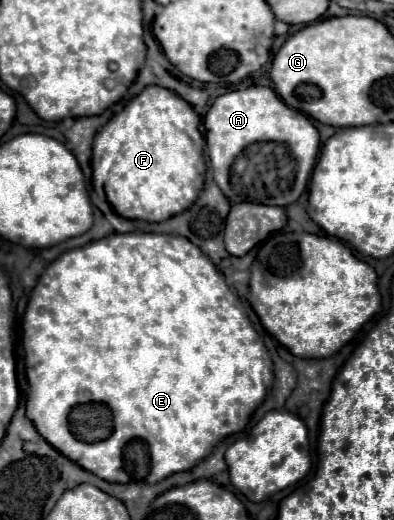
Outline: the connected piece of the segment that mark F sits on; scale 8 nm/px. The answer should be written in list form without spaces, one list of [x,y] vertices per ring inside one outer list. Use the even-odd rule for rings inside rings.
[[[146,86],[94,136],[91,157],[92,177],[90,180],[85,178],[87,192],[89,186],[93,187],[110,202],[115,212],[133,222],[136,220],[148,224],[162,222],[174,214],[184,212],[198,198],[206,178],[205,140],[198,128],[200,123],[201,118],[194,112],[194,108],[186,100],[182,100],[176,92],[170,92],[160,86]]]

